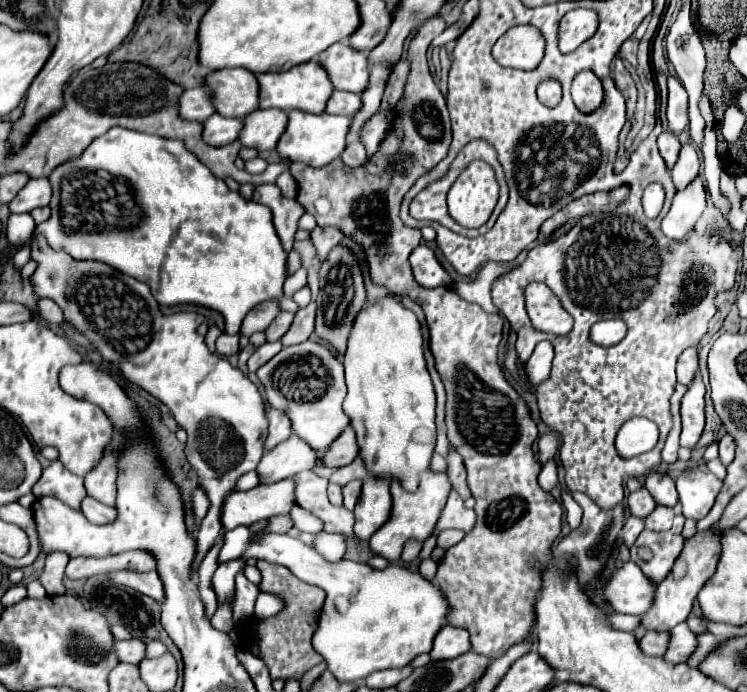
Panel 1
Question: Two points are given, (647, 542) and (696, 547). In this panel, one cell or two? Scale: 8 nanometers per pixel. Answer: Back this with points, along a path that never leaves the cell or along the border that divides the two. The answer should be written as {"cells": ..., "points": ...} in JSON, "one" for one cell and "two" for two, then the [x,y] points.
{"cells":"two","points":[[657,584],[660,584],[670,574],[670,571],[673,569],[676,559],[678,559],[680,553],[682,552],[682,549],[684,548],[685,540]]}

